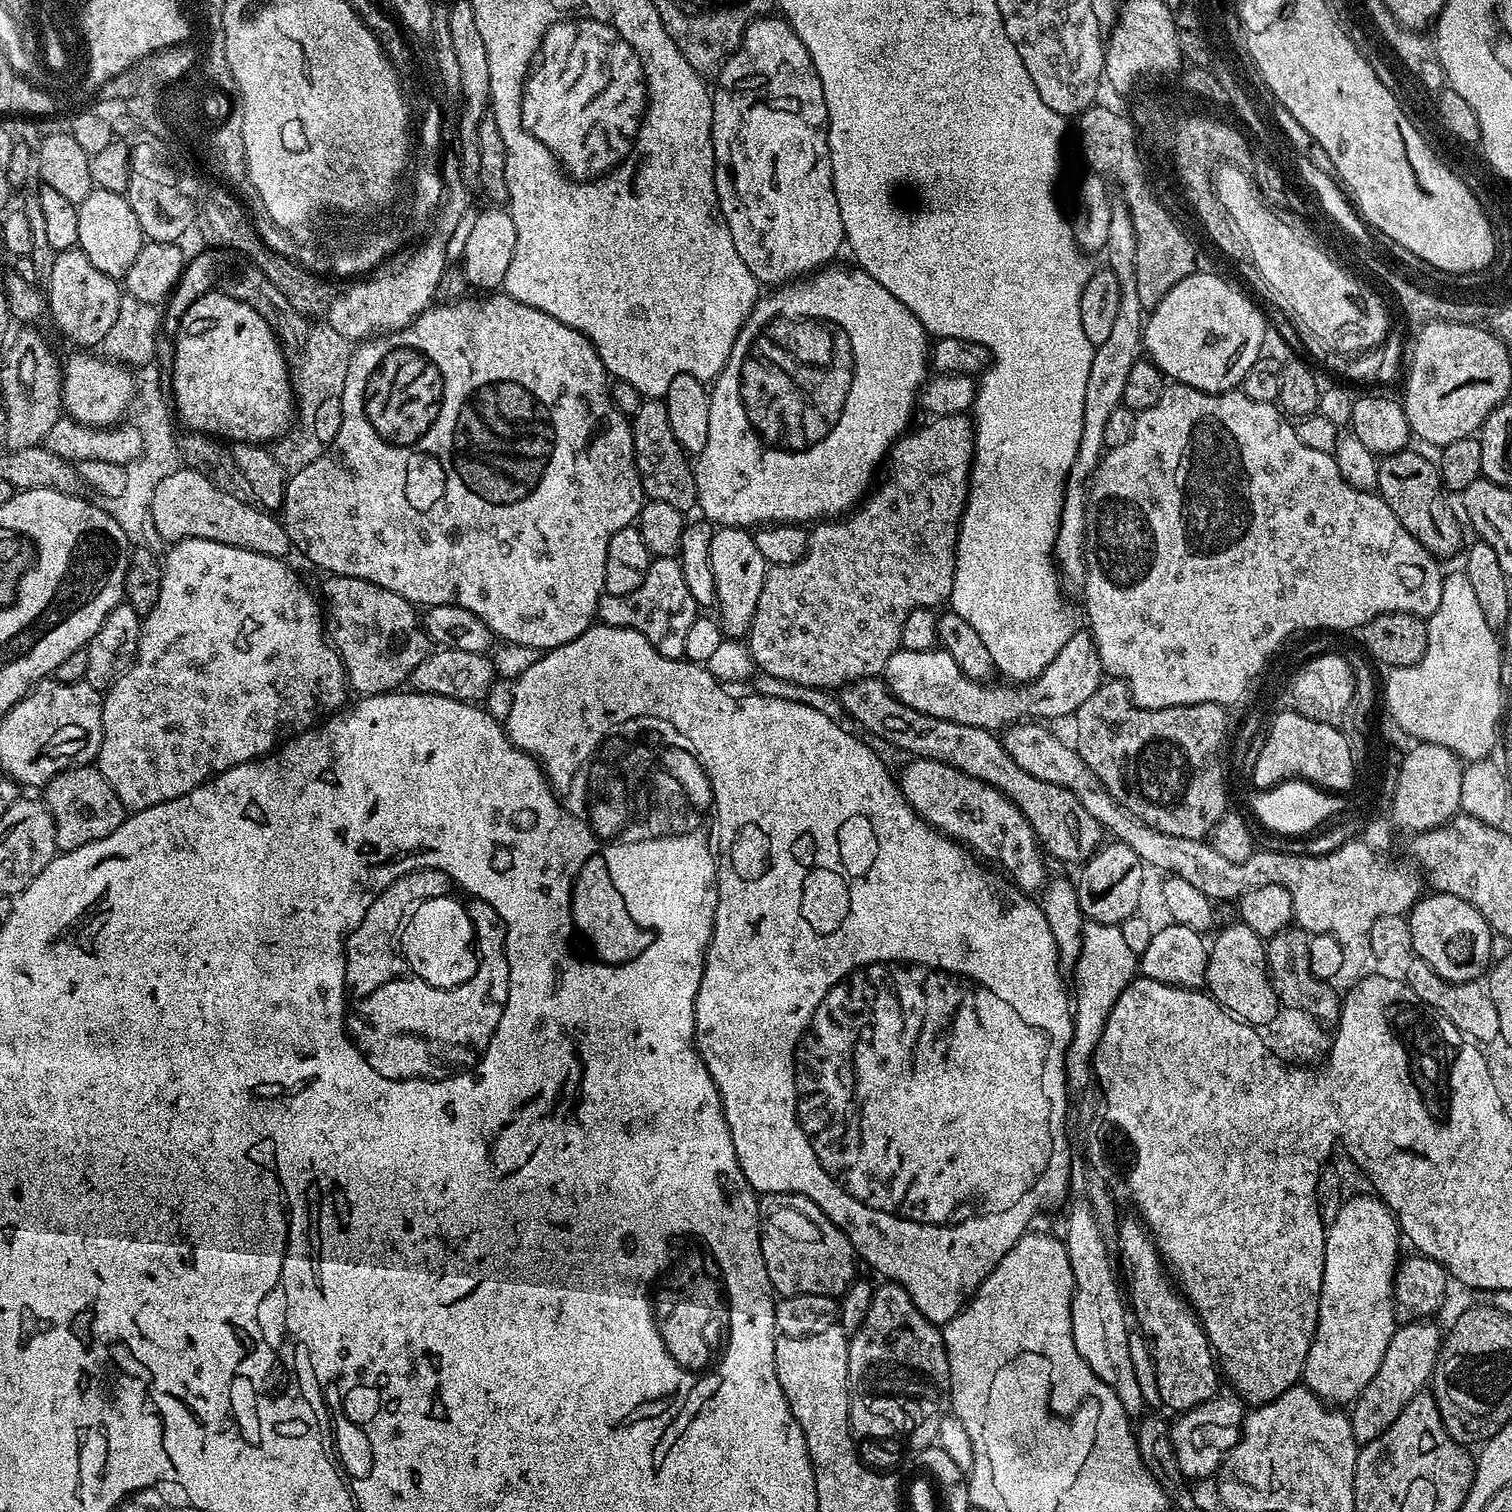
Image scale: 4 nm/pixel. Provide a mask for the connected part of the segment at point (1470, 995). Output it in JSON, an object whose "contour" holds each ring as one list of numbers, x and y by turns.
{"contour":[[1419,958,1410,962,1403,981,1410,986,1410,990,1414,990,1414,994,1418,994,1418,998,1422,998,1422,1002,1426,1002,1434,1010,1441,1012,1447,1020,1454,1022,1461,1036,1480,1046,1485,1046,1484,1044,1499,1037,1498,1010,1494,1006,1494,998,1490,998,1483,983,1474,980,1467,980,1461,984,1450,982,1439,976,1430,966,1430,962]]}

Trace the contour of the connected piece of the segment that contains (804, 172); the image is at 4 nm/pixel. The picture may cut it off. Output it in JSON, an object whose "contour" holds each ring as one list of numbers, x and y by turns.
{"contour":[[776,14,759,17,749,24,740,40,740,47,725,60,718,73,720,85,711,89,712,93,712,145,716,169,714,170,714,186,720,209,724,215,726,226,730,230,730,238,734,238,734,250,738,250,738,258,746,262,750,274,761,284,779,286,787,284,805,274,815,273,825,266,831,265,839,250,845,243,844,227,840,221,838,198,832,185,832,167,828,161,828,115,826,114,826,98,822,94,822,82,818,78,818,70,814,70,814,62,798,34,790,27,788,21]]}

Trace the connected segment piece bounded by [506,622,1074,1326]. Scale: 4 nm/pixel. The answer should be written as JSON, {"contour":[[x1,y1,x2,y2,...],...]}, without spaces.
{"contour":[[593,623,592,627,587,628,578,638,545,651,540,660,534,662,534,666,530,666,530,670,526,670,526,674,522,674,514,681,513,706,506,719,508,739,529,756,536,757,540,767,544,769,547,783,559,786,574,777,577,755,587,754,590,751,590,742,595,742,602,734,606,734,608,728,615,725,612,720,612,692,620,692,622,716,624,716,624,696,626,696,635,716,662,718,665,722,671,722,679,732,688,738,690,746,694,746,694,750,698,754,701,766,706,770,708,781,712,787,712,798,718,814,718,835,720,835,720,873,716,879,716,913,714,914,712,939,708,941,708,947,704,954,702,982,698,986,696,995,696,1039,694,1043,706,1070,710,1070,710,1078,714,1078,716,1083,716,1089,724,1107,726,1126,730,1126,730,1138,734,1142,734,1154,738,1158,738,1166,742,1166,742,1174,746,1174,746,1182,758,1194,794,1192,797,1196,810,1198,810,1202,818,1205,822,1214,826,1214,826,1218,830,1218,830,1222,834,1222,834,1226,838,1226,847,1234,848,1241,852,1243,852,1251,863,1263,865,1260,874,1271,881,1272,885,1281,901,1284,912,1295,914,1306,918,1306,918,1310,922,1310,922,1314,931,1324,937,1326,949,1324,963,1310,964,1305,972,1299,973,1294,979,1290,982,1282,994,1270,994,1266,998,1266,998,1262,1020,1241,1020,1237,1025,1235,1026,1229,1029,1227,1027,1224,1035,1218,1036,1211,1039,1208,1052,1208,1065,1199,1064,1204,1070,1196,1071,1150,1067,1142,1066,1127,1069,1123,1067,1121,1068,1078,1064,1074,1064,1064,1066,1065,1066,1055,1072,1041,1074,1008,1070,1003,1069,985,1068,988,1064,985,1065,977,1061,973,1060,963,1056,957,1054,934,1050,934,1050,922,1046,922,1046,914,1040,909,1039,903,1029,893,1017,888,1007,875,1001,874,989,867,987,863,981,862,963,844,957,844,949,836,943,836,941,832,931,828,908,805,906,798,900,792,897,777,893,773,892,776,888,773,889,765,879,757,878,752,872,750,859,735,856,737,854,733,847,732,838,721,831,720,822,709,815,708,812,704,803,704,800,700,783,700,780,696,744,696,739,700,738,697,731,696,727,692,729,689,716,680,704,666,683,658,671,660,658,654,658,650,654,650,654,646,650,646,648,639,638,630,627,626,615,628,612,624,600,623]]}

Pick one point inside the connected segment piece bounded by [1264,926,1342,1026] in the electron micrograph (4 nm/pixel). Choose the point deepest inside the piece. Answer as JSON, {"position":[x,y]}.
{"position":[1289,970]}

